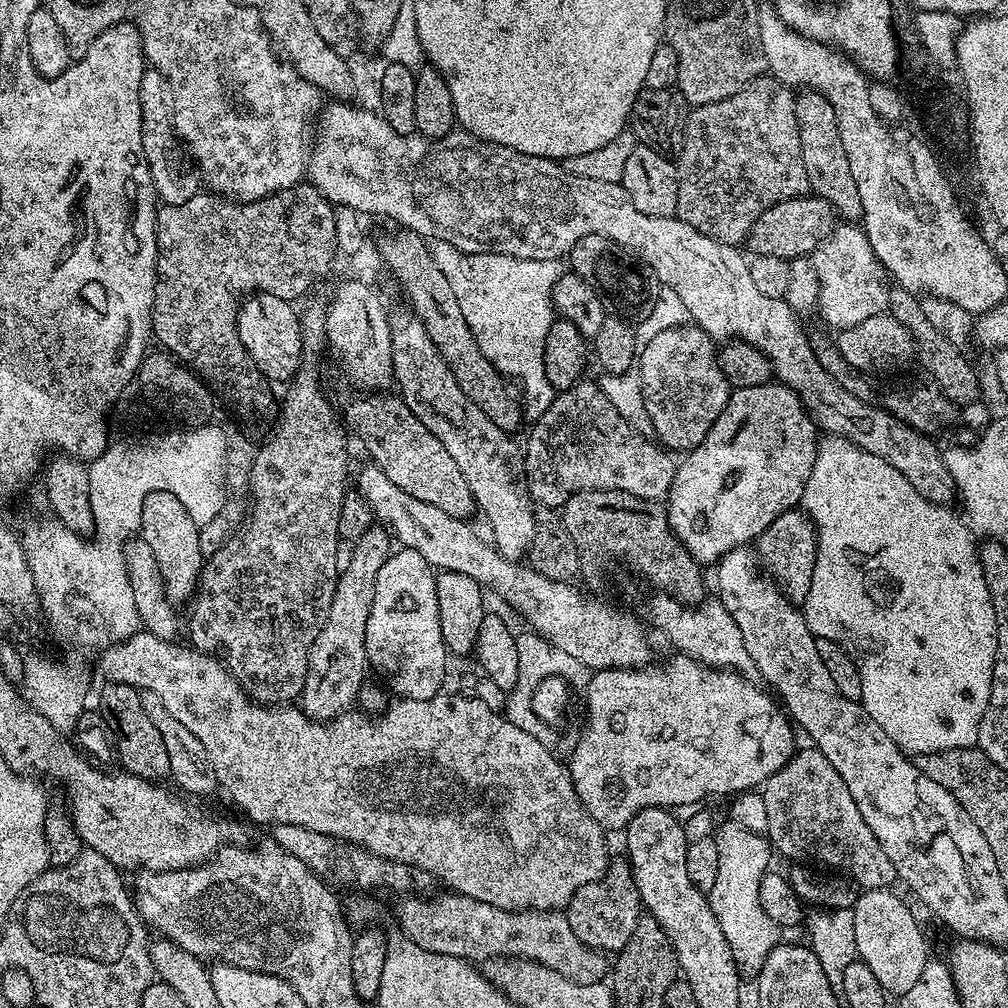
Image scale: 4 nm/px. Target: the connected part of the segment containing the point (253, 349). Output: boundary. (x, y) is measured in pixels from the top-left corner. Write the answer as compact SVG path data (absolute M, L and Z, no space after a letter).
M265 292L247 297L240 305L240 313L236 319L238 338L242 338L242 346L250 354L254 366L258 366L260 373L269 382L291 380L300 365L300 316L292 308L295 307L289 301L274 298L274 294Z

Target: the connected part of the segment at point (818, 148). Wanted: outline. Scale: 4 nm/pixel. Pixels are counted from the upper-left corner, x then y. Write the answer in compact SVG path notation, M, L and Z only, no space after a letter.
M801 91L796 98L798 138L802 142L802 162L806 162L806 178L813 196L821 196L844 222L856 222L862 217L862 198L858 198L858 185L854 182L850 161L838 134L838 114L826 102L821 92Z

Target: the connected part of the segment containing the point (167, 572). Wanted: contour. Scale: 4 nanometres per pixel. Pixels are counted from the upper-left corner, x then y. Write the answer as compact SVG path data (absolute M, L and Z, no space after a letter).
M175 492L146 494L146 502L142 502L139 531L142 533L142 539L150 542L154 558L158 558L158 570L162 570L164 579L164 595L176 606L191 601L206 555L199 548L200 529L186 510L183 499Z

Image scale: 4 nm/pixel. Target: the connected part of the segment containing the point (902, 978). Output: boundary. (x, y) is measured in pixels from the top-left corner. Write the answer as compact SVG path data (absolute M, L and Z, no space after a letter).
M867 889L857 895L853 904L855 953L873 971L878 982L883 986L887 995L899 998L918 982L922 976L922 969L930 959L930 952L926 950L924 934L907 904L889 889Z

